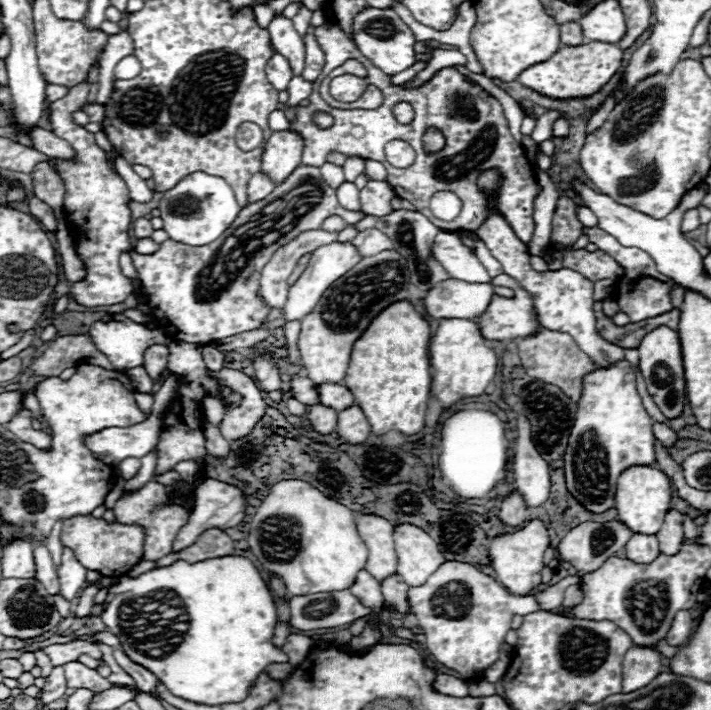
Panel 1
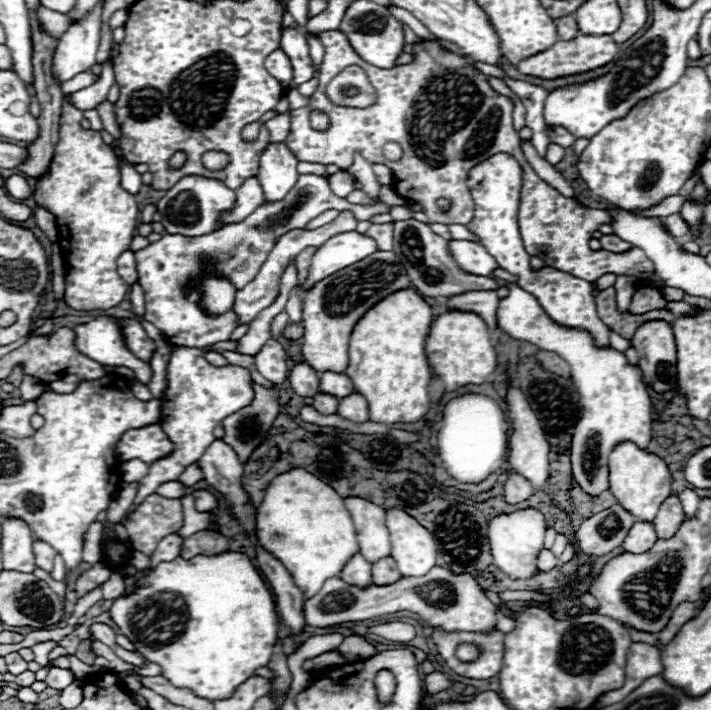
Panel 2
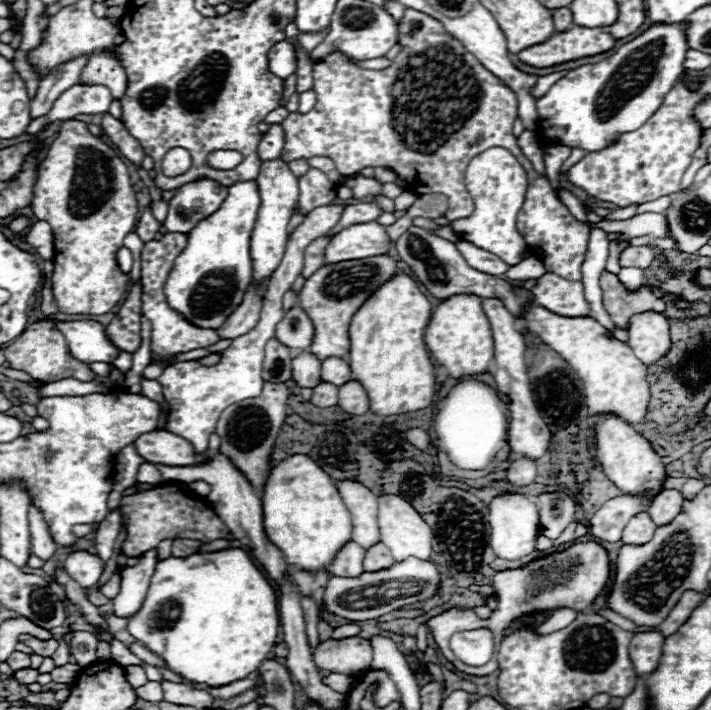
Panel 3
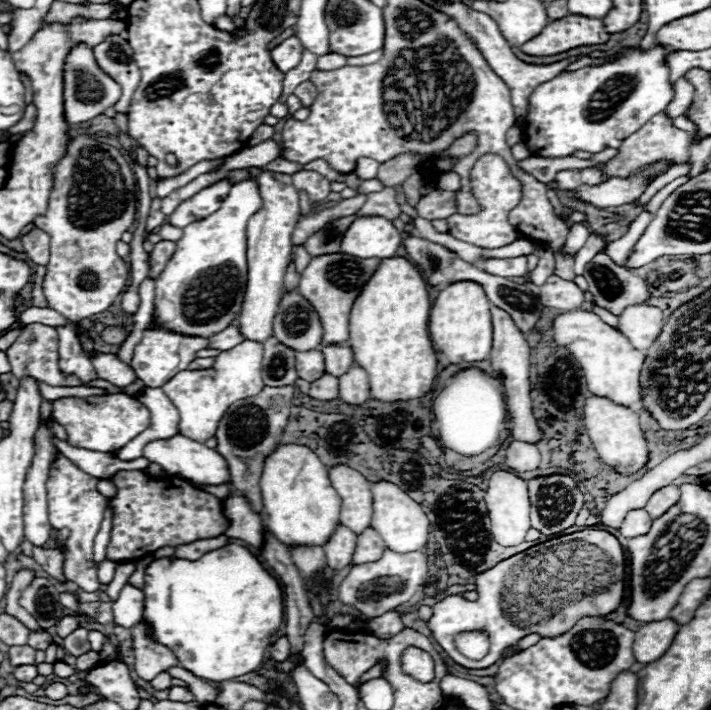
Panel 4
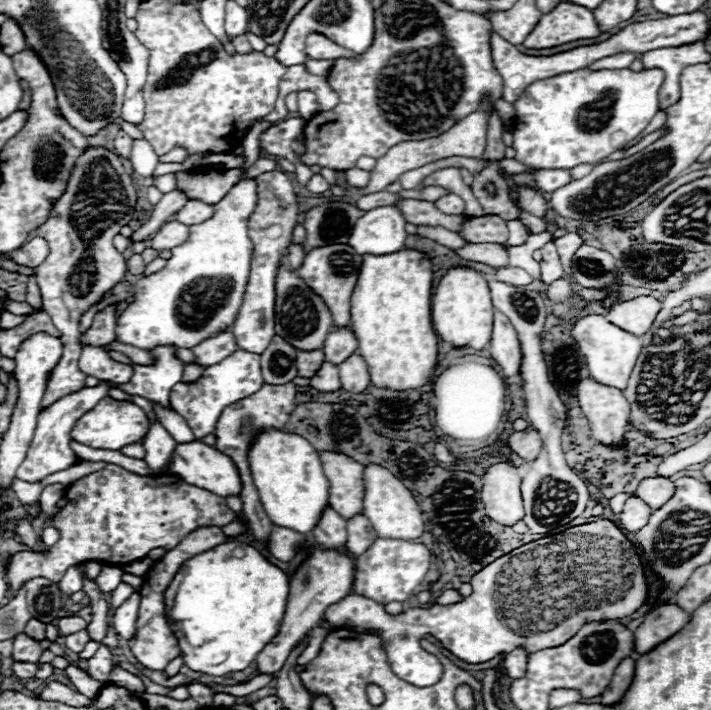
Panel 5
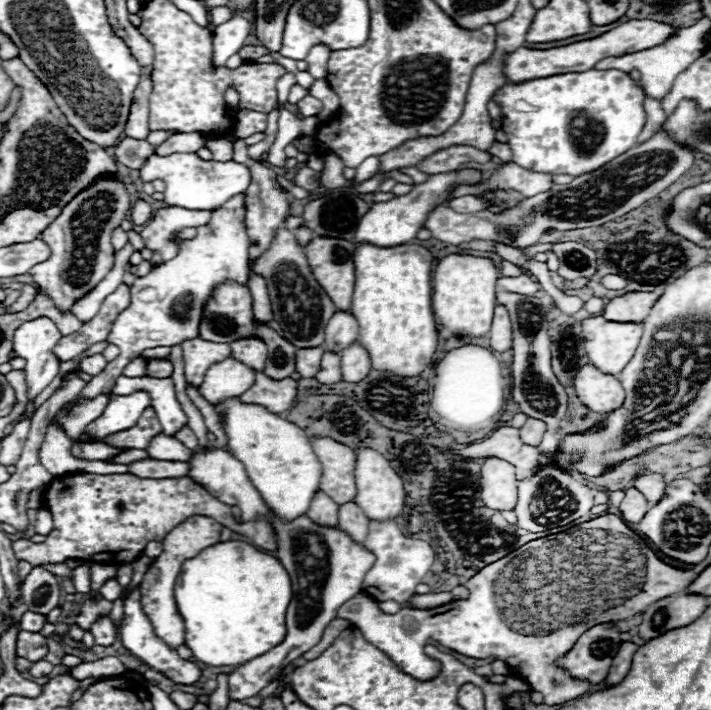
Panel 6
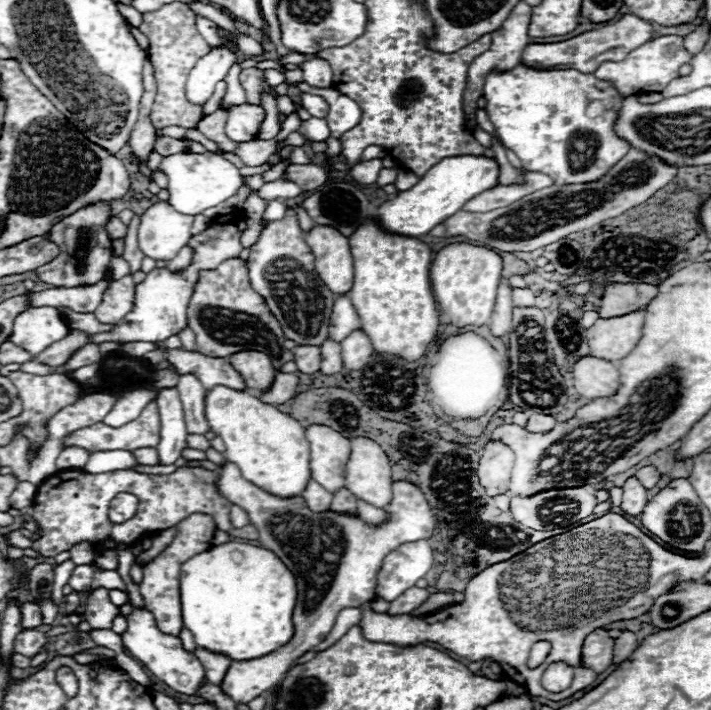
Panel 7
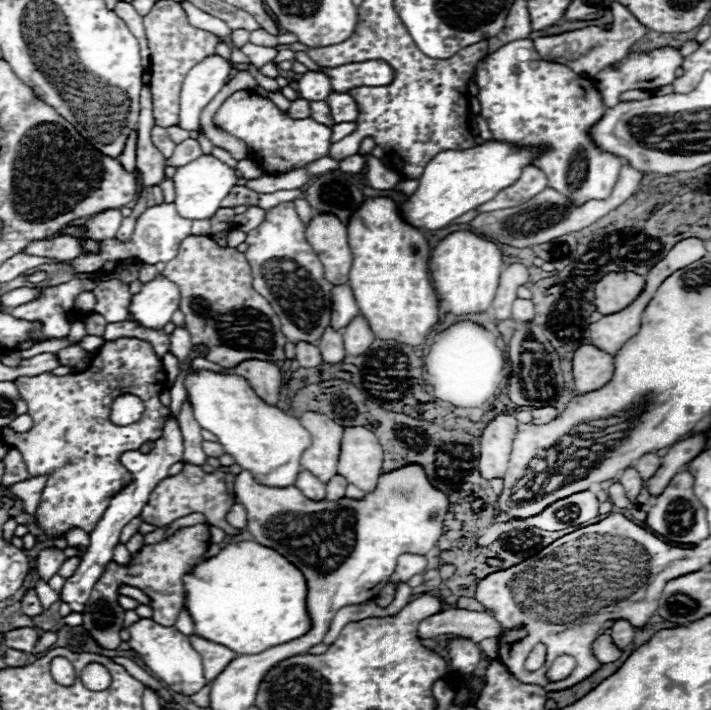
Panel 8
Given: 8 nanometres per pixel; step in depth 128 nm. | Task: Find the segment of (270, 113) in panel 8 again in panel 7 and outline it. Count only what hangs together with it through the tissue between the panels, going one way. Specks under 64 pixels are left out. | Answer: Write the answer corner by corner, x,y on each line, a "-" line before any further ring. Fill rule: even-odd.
242,104
228,112
226,122
226,136
234,142
248,142
254,140
258,134
258,128
264,120
264,108
-
310,118
310,120
302,122
298,132
302,136
306,136
308,140
314,140
314,142
322,142
330,136
330,128
328,128
326,120
322,120
322,118

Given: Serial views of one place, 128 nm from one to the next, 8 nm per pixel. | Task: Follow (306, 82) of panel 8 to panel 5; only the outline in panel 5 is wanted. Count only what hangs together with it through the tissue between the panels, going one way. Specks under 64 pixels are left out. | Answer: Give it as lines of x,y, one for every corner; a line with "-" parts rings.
320,32
310,34
306,38
306,54
312,60
328,60
328,58
350,58
350,60
356,60
358,58
358,54
354,54
352,50
340,48
338,44
334,44
332,40
328,40

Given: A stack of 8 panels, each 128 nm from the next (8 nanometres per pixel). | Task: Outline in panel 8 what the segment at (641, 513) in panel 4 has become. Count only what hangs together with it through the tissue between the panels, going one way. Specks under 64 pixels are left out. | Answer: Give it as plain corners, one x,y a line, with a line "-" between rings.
634,468
624,470
618,482
624,486
626,498
628,498
632,504
636,504
636,498
638,498
638,494
640,494
640,492
642,492
642,488
644,488
644,482
642,482
642,478
638,476
638,472
636,472

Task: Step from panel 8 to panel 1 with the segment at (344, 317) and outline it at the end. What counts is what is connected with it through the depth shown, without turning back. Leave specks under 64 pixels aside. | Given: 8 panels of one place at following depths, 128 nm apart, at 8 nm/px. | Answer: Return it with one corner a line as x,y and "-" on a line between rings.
322,384
322,386
318,386
318,396
320,396
322,406
328,406
336,412
342,412
342,410
354,406
354,396
350,394
350,390
346,386

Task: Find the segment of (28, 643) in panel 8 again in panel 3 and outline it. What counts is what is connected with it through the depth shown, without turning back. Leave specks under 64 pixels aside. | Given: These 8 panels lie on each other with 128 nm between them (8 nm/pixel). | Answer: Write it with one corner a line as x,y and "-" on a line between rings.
14,652
10,654
10,658
6,660
6,664
16,672
16,670
22,670
22,668
30,668
30,656
24,654
24,652

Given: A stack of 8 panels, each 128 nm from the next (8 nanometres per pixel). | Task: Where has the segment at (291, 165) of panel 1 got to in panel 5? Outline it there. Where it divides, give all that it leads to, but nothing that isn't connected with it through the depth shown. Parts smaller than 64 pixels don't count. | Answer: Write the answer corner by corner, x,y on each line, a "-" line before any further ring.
264,172
256,176
258,182
258,210
248,222
248,234
252,240
252,256
250,256
250,276
246,284
244,302
240,306
238,318
232,326
232,334
240,348
262,354
270,344
274,332
274,302
276,302
276,274
280,264
284,262
288,248
292,244
292,230
298,224
298,196
290,178
280,172

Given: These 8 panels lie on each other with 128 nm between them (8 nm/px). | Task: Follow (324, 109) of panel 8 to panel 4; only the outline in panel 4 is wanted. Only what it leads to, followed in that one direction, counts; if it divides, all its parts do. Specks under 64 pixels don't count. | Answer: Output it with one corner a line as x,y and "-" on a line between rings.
302,82
296,90
294,90
294,94
302,100
302,104
304,106
312,106
312,102
314,102
314,98
316,98
316,86
312,84
312,82

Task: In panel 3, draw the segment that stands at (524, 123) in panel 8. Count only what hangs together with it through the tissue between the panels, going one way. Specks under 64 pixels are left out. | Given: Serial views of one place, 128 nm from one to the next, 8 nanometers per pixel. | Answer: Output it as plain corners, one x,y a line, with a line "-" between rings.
674,22
674,24
652,24
642,36
634,38
632,42
620,46
614,56
608,60
602,60
598,64
580,66
572,72
568,72
564,78
560,78
538,102
538,126
540,132
550,140
558,140
562,146
578,146
588,152
602,150
608,142
616,140
620,132
630,132
640,128
662,104
662,98
670,92
674,82
684,70
684,58
686,58
686,22

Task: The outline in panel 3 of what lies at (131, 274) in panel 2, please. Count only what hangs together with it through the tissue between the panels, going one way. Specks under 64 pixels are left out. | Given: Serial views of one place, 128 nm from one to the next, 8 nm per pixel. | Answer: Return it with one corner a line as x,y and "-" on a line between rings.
126,248
118,250
118,266
122,268
124,274
130,274
130,270
132,270
132,252
130,250
126,250

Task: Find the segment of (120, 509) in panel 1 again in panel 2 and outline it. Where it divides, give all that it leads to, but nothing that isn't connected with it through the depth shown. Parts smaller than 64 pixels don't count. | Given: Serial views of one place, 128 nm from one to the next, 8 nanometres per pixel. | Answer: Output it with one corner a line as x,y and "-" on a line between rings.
150,494
134,512
122,518
134,550
150,556
158,542
182,528
182,504
160,494

